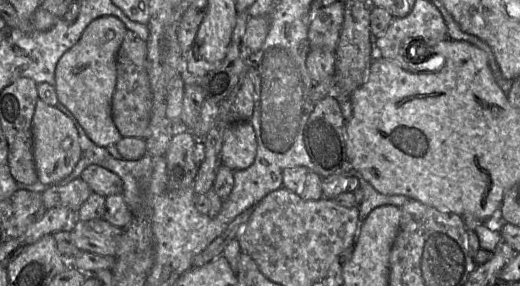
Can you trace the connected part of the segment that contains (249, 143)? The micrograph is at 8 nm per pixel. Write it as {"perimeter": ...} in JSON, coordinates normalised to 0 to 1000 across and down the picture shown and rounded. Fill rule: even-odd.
{"perimeter":[[[483,427],[444,437],[431,469],[427,577],[448,598],[479,587],[494,542],[492,465]]]}

